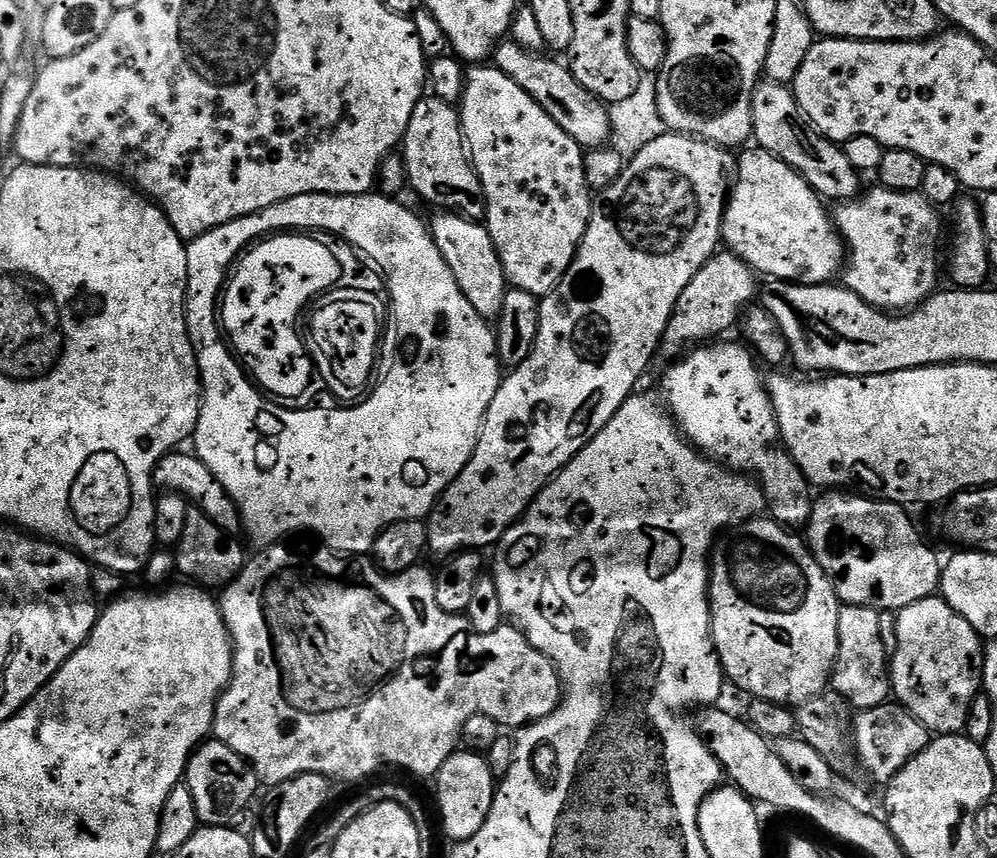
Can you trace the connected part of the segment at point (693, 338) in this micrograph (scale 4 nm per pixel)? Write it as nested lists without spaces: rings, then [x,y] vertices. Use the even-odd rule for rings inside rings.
[[[727,250],[717,251],[712,256],[702,270],[698,272],[690,280],[690,286],[686,286],[686,290],[682,292],[682,298],[676,303],[676,308],[672,311],[670,322],[664,331],[664,337],[660,339],[659,355],[665,356],[668,362],[675,361],[677,358],[683,357],[689,350],[703,345],[705,342],[711,341],[713,338],[720,338],[728,327],[735,325],[739,321],[742,313],[753,303],[752,300],[757,299],[758,288],[756,292],[757,273],[752,271],[752,267],[742,258],[738,258],[734,253]]]

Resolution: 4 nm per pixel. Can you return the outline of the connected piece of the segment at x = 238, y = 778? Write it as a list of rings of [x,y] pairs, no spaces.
[[[212,738],[200,745],[188,761],[186,783],[194,794],[196,809],[201,814],[213,812],[217,821],[228,822],[231,816],[236,816],[256,796],[258,777],[255,768],[240,756],[228,744]]]

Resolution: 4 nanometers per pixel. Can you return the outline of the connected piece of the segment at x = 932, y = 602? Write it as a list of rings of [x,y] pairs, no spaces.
[[[936,594],[899,609],[895,616],[896,652],[894,648],[890,656],[895,699],[915,720],[922,722],[929,733],[963,733],[968,726],[968,711],[978,695],[981,636],[966,618],[959,616]]]

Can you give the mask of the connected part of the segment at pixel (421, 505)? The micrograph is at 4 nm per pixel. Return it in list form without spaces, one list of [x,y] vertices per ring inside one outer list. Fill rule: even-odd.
[[[306,194],[298,198],[283,200],[281,204],[270,206],[265,212],[255,212],[243,220],[232,220],[217,228],[210,229],[196,240],[187,245],[188,272],[220,272],[220,288],[216,288],[216,308],[212,308],[212,316],[216,316],[216,324],[188,324],[188,333],[192,339],[192,345],[196,347],[196,361],[200,367],[200,378],[204,382],[204,407],[200,411],[200,422],[194,433],[196,440],[195,455],[200,457],[202,463],[209,468],[222,482],[227,492],[232,495],[237,508],[240,510],[243,527],[256,540],[261,540],[264,546],[272,546],[283,541],[284,536],[291,532],[317,532],[327,547],[340,554],[368,554],[375,549],[376,539],[380,533],[385,532],[391,524],[403,524],[405,520],[424,520],[435,509],[439,499],[449,486],[462,474],[464,466],[470,462],[472,451],[476,449],[476,443],[480,441],[480,432],[484,429],[484,419],[488,417],[490,402],[494,402],[494,394],[498,394],[502,379],[502,365],[496,354],[496,334],[490,327],[489,321],[483,320],[466,302],[466,294],[458,286],[452,271],[446,266],[438,246],[434,242],[429,225],[424,224],[404,204],[399,204],[399,199],[388,194],[369,194],[367,196],[323,196],[322,194]],[[314,248],[320,248],[324,256],[314,254]]]

